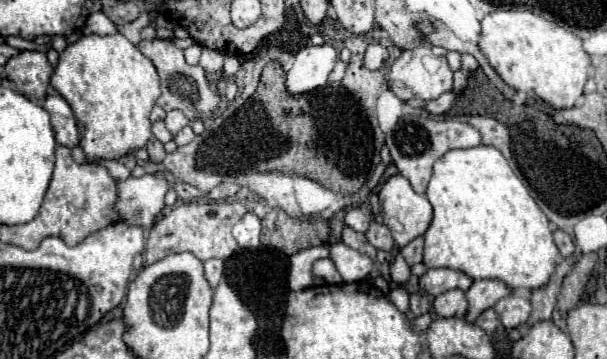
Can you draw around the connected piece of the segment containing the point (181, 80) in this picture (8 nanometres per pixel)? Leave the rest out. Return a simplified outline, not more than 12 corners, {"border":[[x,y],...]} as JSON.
{"border":[[160,38],[138,50],[158,70],[158,106],[178,108],[188,120],[218,110],[216,86],[204,68]]}

